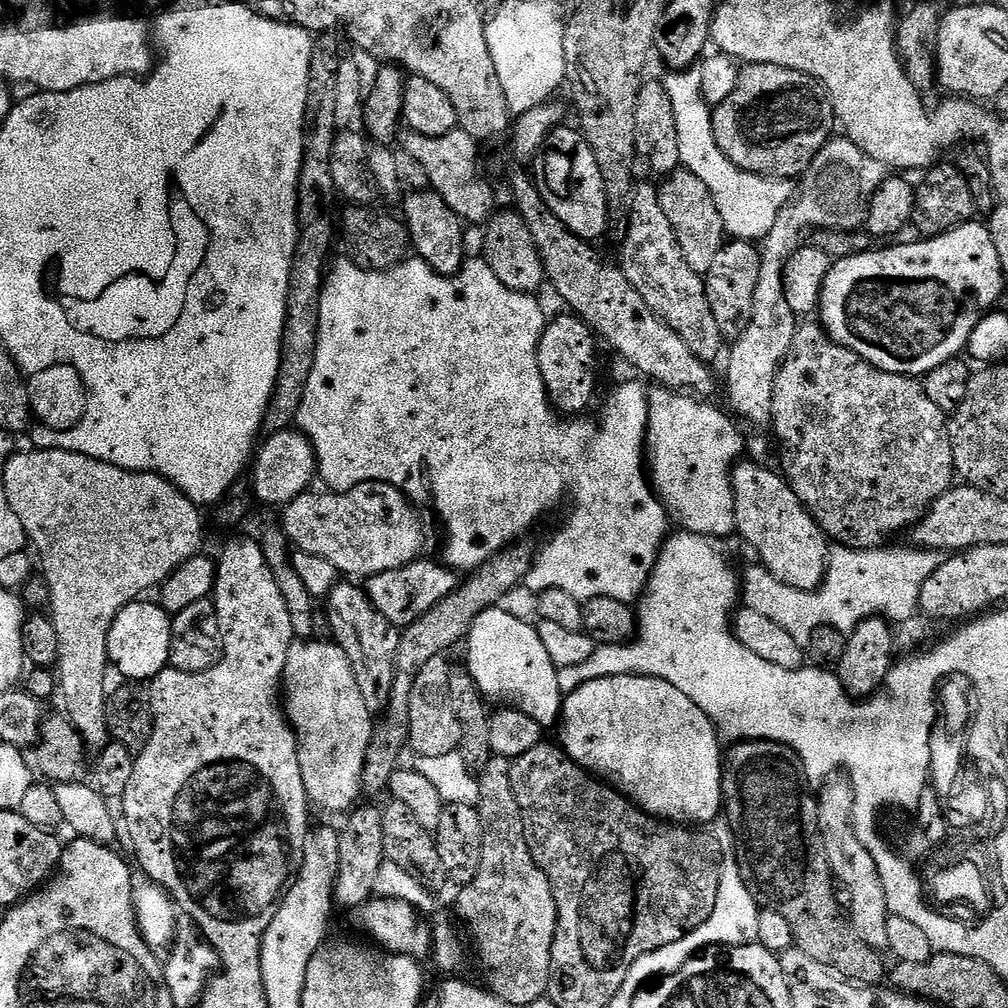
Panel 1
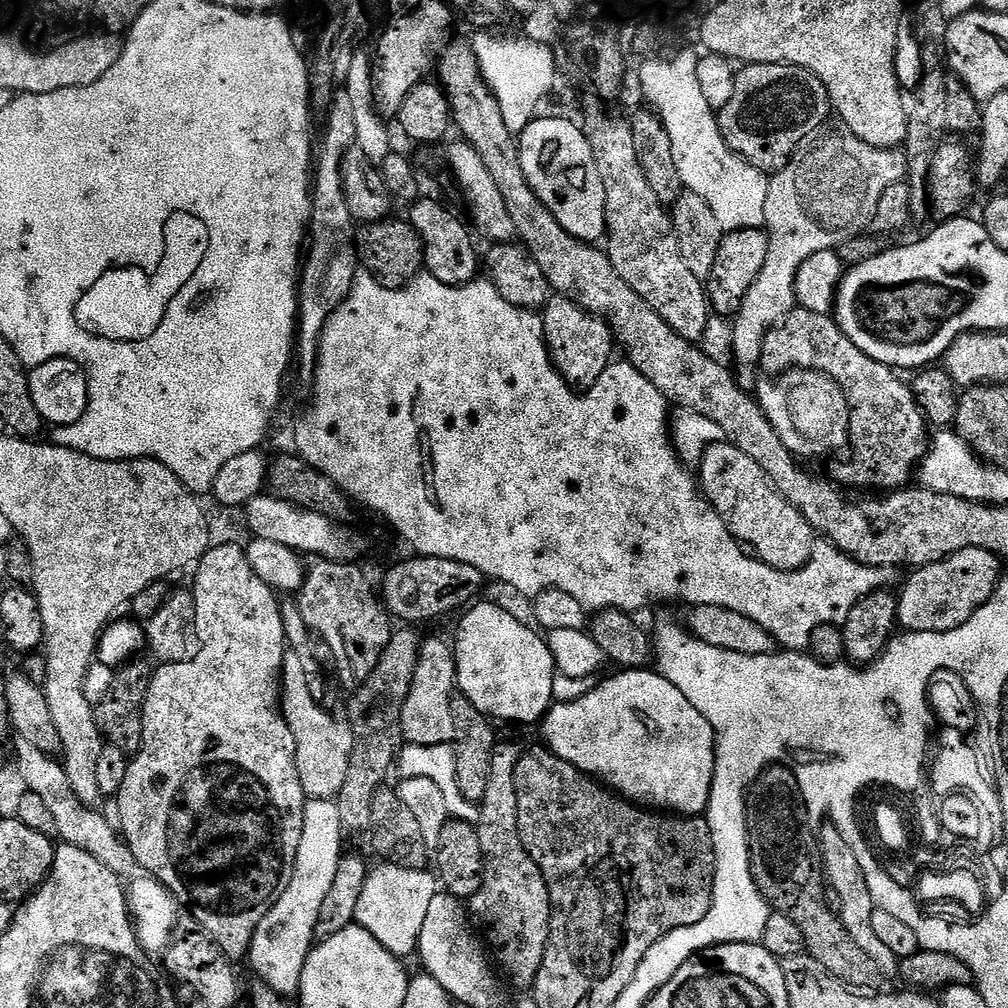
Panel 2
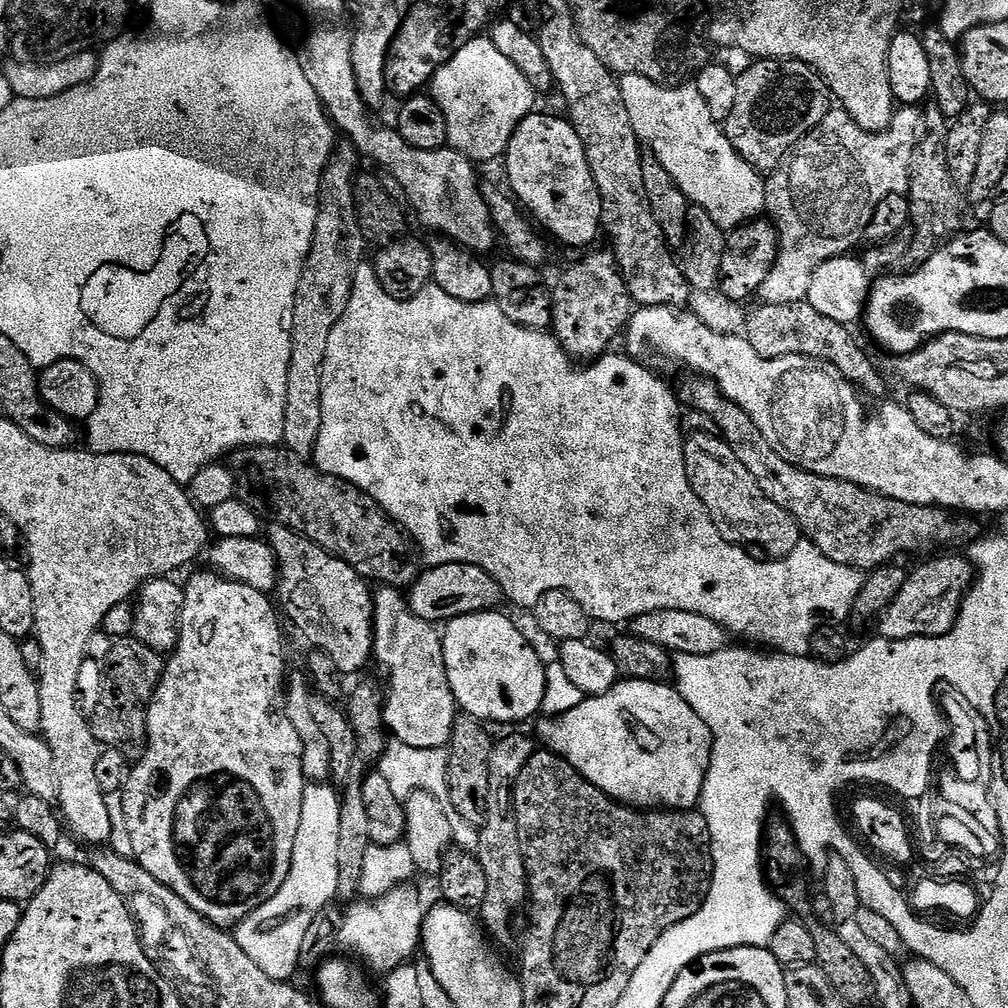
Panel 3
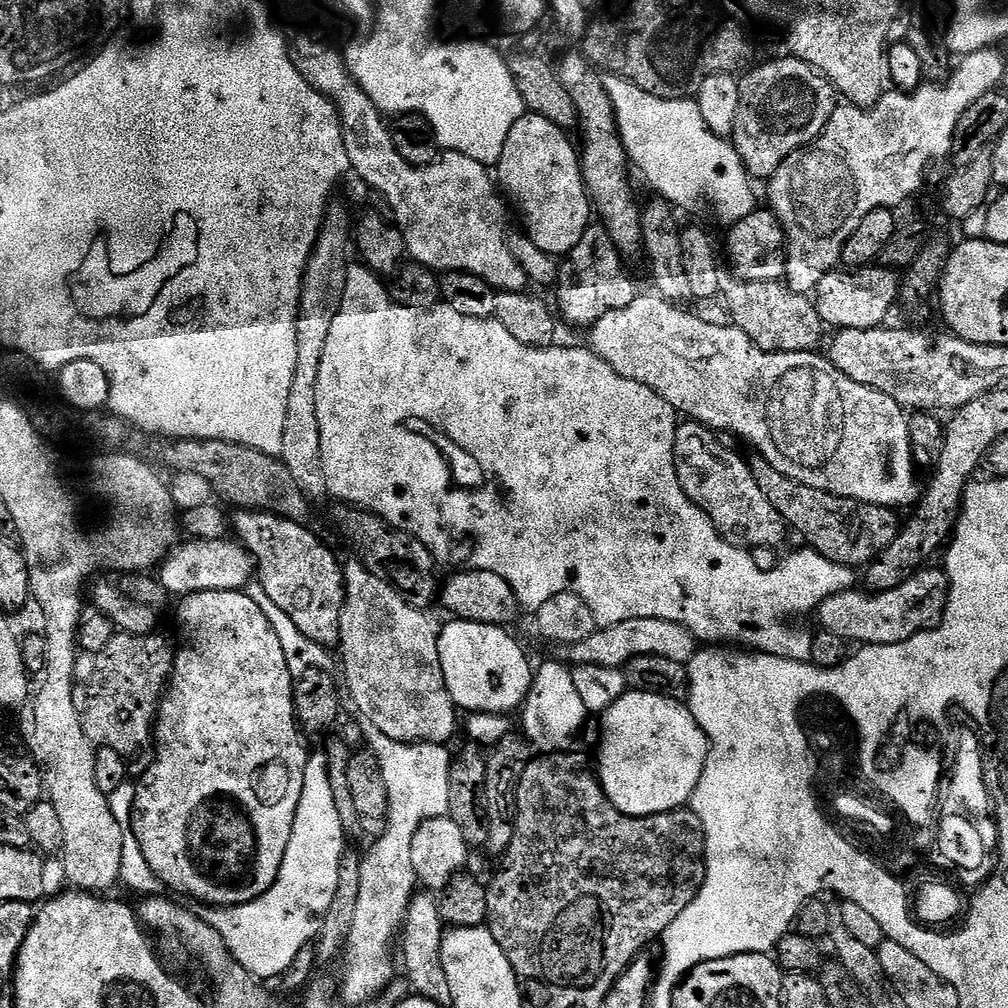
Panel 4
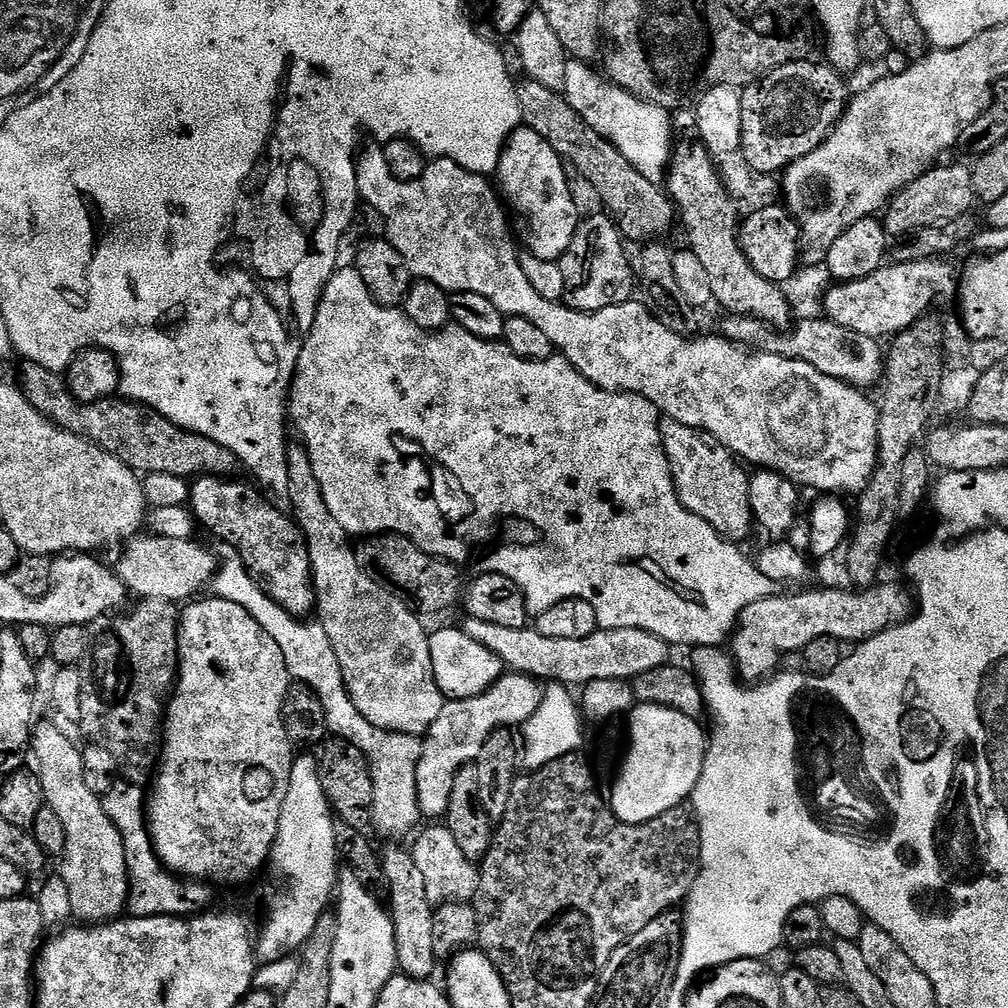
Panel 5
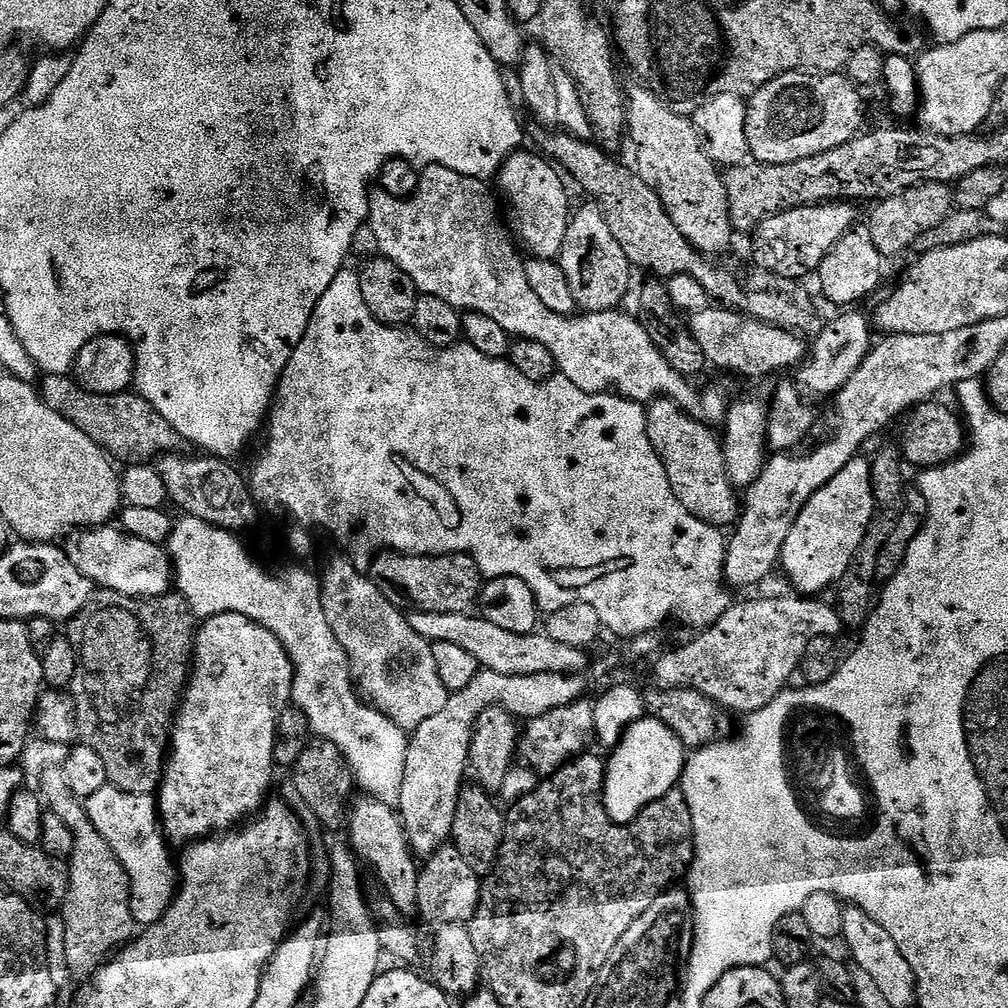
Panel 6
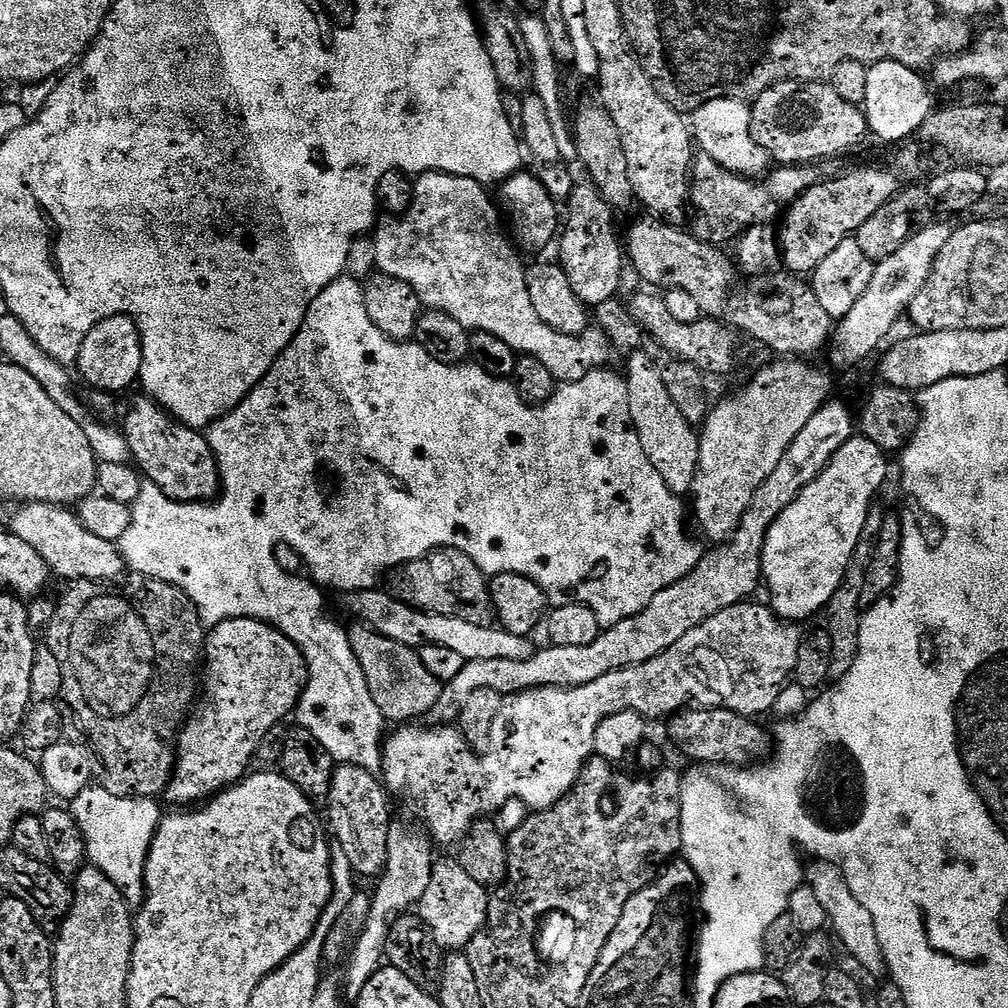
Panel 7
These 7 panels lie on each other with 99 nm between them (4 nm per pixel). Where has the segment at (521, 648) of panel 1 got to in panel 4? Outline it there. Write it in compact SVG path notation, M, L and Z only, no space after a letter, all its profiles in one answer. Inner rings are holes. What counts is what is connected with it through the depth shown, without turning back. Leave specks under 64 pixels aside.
M455 618L439 629L436 645L444 675L444 685L457 709L465 713L499 712L512 714L523 705L532 685L534 664L528 661L507 627L479 624Z

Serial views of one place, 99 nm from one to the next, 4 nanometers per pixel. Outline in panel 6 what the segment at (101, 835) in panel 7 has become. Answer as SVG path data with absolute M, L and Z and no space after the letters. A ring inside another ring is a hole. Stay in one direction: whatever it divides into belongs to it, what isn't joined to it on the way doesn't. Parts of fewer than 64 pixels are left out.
M107 786L85 799L83 806L88 820L98 830L98 834L102 834L102 838L110 846L110 850L114 850L118 862L126 870L128 887L132 889L132 917L136 919L137 925L157 924L164 916L164 911L172 905L178 895L178 879L176 880L176 872L172 869L172 860L168 857L169 845L162 831L157 801L152 796L139 796L123 792L120 788Z

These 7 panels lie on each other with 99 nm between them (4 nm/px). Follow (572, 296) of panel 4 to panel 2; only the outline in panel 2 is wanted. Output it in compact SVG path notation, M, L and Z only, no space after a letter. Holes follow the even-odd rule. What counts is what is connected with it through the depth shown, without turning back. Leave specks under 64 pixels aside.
M552 294L542 309L544 321L544 345L548 347L548 359L556 373L577 390L586 390L602 378L613 359L614 337L606 321L593 316L565 296Z

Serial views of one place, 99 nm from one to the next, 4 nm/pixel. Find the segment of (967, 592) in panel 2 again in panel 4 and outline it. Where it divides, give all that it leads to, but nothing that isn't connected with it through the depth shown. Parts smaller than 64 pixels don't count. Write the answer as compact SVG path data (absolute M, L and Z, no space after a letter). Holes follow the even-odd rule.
M939 567L927 568L913 572L908 580L885 592L869 594L864 590L858 590L858 592L856 592L857 590L849 590L826 598L818 609L819 627L823 631L838 634L838 638L856 646L897 644L898 642L906 642L912 636L917 636L919 632L925 631L929 626L935 625L939 621L940 617L944 615L944 603L948 600L947 577Z

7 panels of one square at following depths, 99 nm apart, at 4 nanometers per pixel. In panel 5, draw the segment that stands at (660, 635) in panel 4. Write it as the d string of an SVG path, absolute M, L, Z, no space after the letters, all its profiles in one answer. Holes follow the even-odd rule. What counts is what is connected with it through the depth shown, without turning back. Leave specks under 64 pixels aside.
M465 619L462 627L474 642L486 646L504 663L505 669L516 674L534 676L541 682L559 682L565 686L583 686L598 678L631 681L646 670L669 663L673 649L658 634L637 628L600 628L589 637L579 639L546 638L535 627L511 628L494 626L494 622Z

